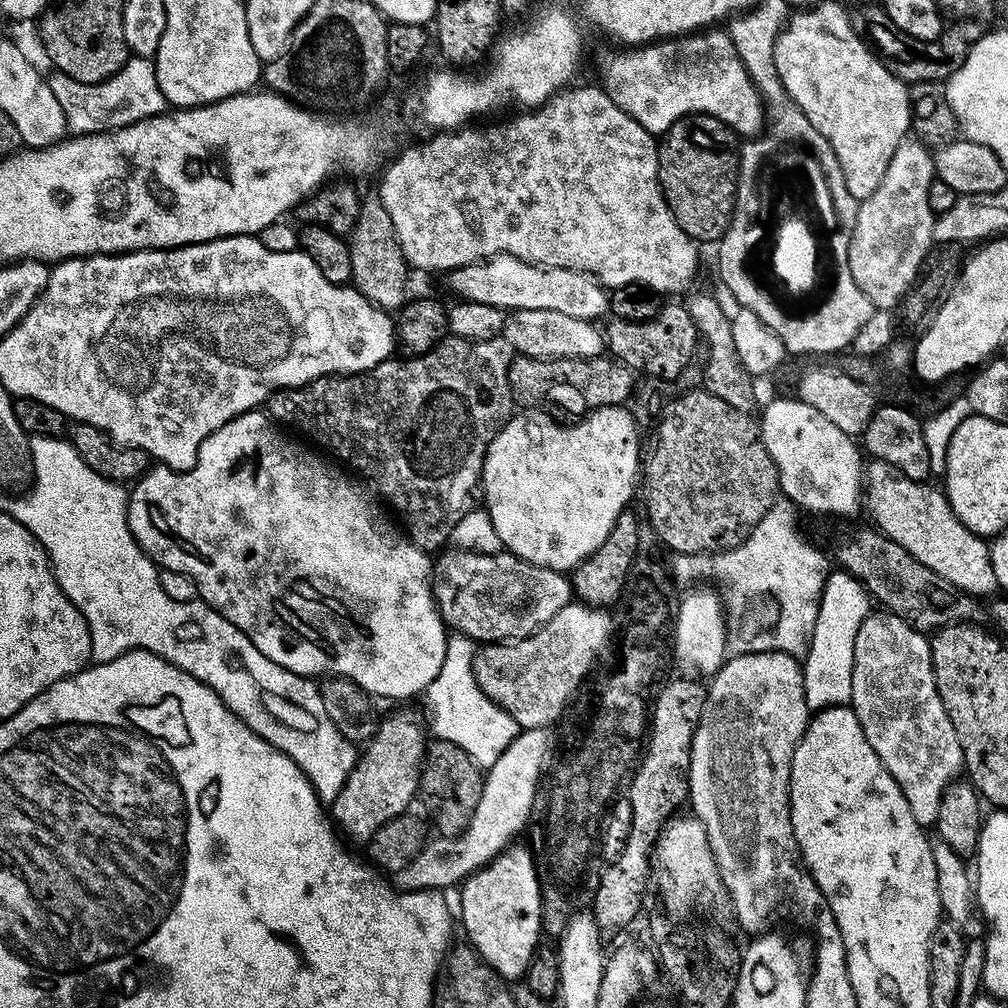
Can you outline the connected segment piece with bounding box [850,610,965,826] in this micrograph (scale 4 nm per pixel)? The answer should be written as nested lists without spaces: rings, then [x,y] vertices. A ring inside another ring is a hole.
[[[876,610],[868,615],[858,626],[858,638],[854,638],[850,707],[862,726],[862,734],[866,734],[866,742],[874,746],[874,754],[878,754],[882,766],[886,766],[894,782],[898,782],[906,802],[910,802],[910,814],[914,814],[921,826],[935,825],[942,794],[965,767],[954,722],[950,722],[950,714],[946,714],[946,706],[938,694],[929,637],[887,610]]]

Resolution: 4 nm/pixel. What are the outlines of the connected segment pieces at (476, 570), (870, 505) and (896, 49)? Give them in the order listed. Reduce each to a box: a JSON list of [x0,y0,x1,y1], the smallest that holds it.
[[430,550,574,642],[862,460,992,594],[849,5,986,86]]

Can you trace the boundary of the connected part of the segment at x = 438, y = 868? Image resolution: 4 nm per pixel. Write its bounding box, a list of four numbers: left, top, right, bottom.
[394,727,556,892]

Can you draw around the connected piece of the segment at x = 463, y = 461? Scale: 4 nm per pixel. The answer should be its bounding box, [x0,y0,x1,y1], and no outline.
[266,335,514,550]

